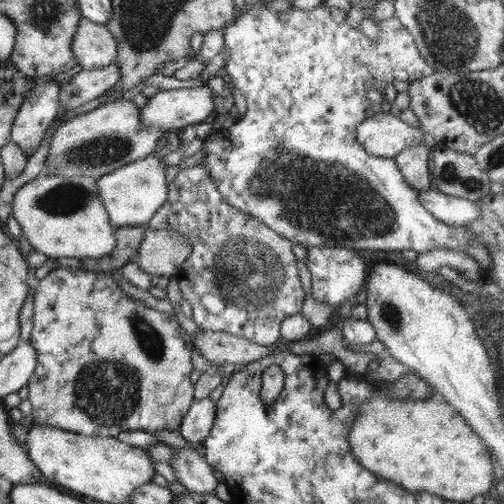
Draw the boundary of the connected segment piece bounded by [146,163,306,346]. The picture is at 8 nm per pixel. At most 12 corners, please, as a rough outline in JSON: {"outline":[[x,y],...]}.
{"outline":[[204,163],[146,227],[202,331],[268,346],[306,296],[293,243],[230,205]]}

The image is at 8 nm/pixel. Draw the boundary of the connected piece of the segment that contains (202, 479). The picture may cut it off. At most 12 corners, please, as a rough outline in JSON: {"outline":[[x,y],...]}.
{"outline":[[199,447],[176,449],[170,463],[189,491],[215,492],[219,481]]}

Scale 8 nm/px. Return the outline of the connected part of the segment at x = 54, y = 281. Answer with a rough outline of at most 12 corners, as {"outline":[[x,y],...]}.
{"outline":[[111,272],[38,280],[30,419],[179,431],[192,337]]}

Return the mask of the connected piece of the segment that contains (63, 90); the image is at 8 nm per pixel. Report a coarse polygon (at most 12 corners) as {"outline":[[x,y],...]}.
{"outline":[[116,62],[59,83],[61,108],[102,97],[120,82]]}

